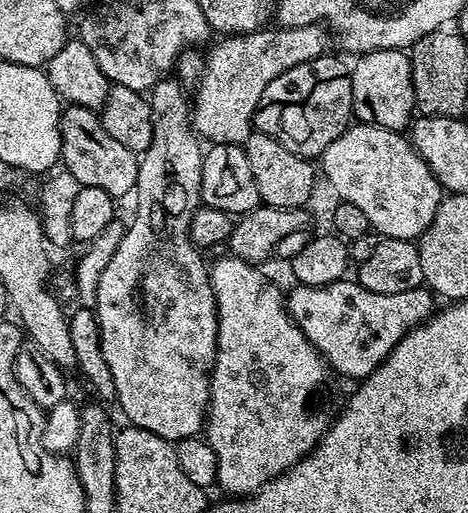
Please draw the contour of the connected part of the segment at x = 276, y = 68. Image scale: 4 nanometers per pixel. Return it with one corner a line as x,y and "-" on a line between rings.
308,24
298,28
269,27
262,27
256,32
226,35
224,38
218,39
221,41
213,49
208,50
205,57
205,73
191,100
193,131
202,141
208,142
210,145
244,145
250,132
254,131
253,115
257,109
259,98
263,98
263,90
267,90
267,86
271,86
271,82
275,82
275,78
279,78
279,74
291,70
291,66
311,62
316,56
320,56
326,51
325,36
327,40
327,32
321,24

